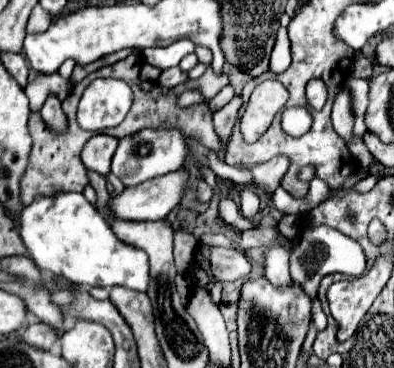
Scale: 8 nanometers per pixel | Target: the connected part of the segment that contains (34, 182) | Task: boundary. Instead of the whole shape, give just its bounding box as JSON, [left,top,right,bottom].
[19,75,97,205]

